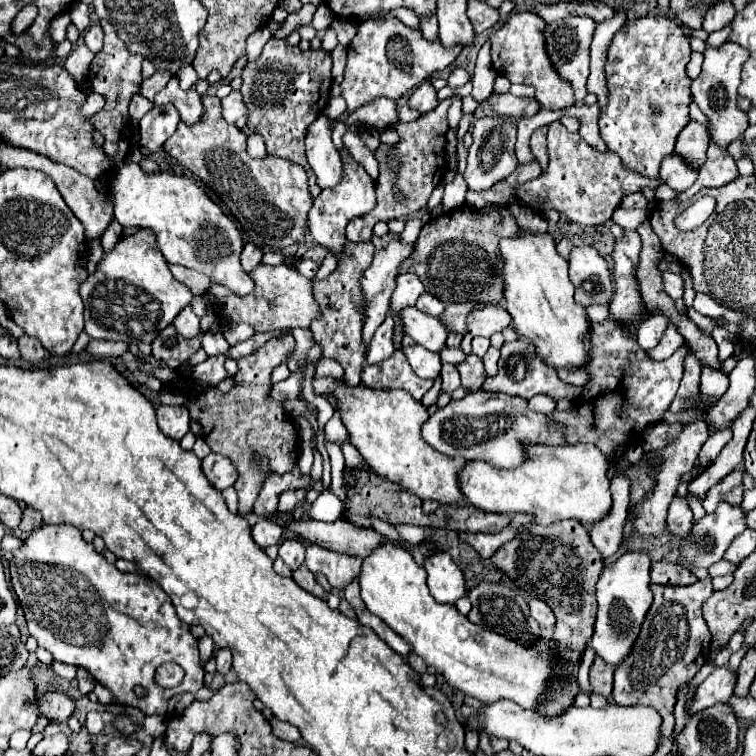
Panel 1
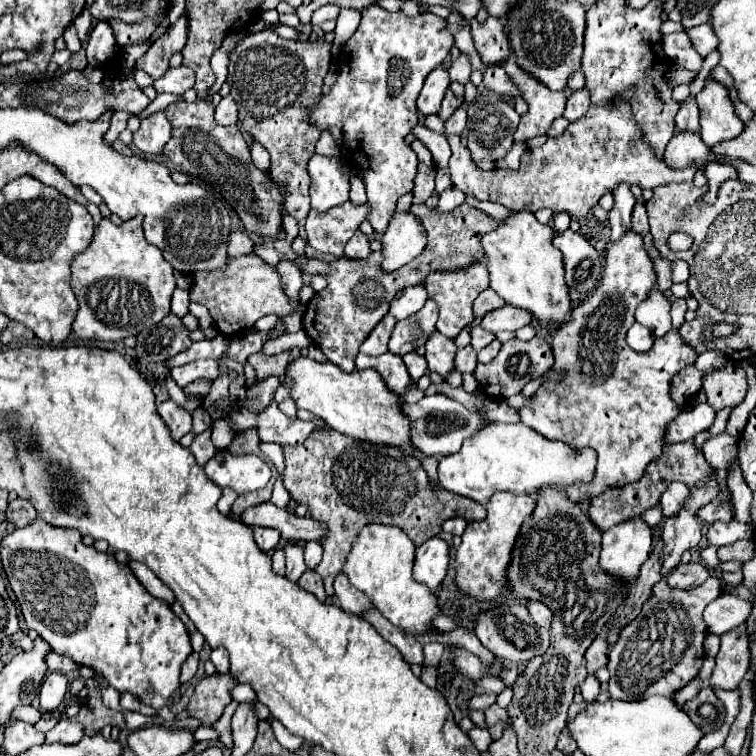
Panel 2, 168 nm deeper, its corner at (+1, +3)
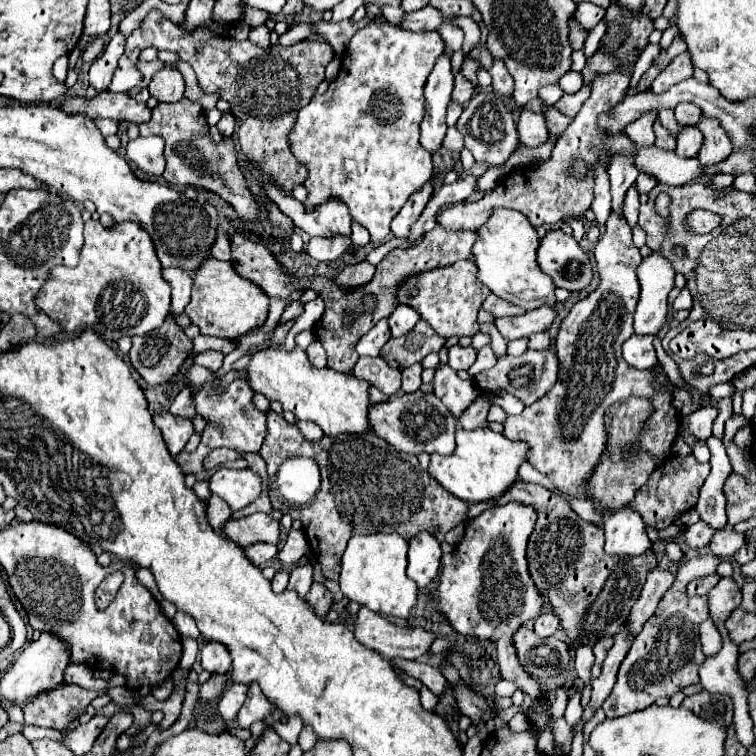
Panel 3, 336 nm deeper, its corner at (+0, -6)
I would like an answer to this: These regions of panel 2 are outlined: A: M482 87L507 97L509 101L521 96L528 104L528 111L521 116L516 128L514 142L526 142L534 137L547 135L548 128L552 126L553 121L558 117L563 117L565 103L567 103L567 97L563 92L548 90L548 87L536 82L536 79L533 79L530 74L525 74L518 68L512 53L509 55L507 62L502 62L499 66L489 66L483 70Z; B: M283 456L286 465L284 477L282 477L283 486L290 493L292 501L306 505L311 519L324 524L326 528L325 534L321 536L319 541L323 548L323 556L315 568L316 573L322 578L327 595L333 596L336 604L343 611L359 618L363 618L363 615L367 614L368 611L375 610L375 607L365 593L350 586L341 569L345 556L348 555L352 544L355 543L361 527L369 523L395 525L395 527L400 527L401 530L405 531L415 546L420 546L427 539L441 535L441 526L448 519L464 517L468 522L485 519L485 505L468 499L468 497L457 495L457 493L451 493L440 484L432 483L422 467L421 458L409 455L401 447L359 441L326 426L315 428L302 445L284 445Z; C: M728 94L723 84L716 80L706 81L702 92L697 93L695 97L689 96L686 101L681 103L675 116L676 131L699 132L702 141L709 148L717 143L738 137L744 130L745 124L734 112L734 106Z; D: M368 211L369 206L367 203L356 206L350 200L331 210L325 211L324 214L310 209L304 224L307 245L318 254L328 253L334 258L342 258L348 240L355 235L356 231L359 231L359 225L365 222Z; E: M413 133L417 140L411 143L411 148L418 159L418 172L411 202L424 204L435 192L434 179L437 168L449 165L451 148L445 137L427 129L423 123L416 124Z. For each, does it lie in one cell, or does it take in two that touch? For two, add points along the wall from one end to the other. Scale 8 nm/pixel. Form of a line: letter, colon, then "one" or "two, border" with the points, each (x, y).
A: two, border (500, 65), (520, 91), (521, 96)
B: two, border (340, 571), (332, 583), (334, 596)
C: two, border (694, 97), (698, 108), (699, 131)
D: one
E: two, border (417, 140), (429, 151), (437, 167)

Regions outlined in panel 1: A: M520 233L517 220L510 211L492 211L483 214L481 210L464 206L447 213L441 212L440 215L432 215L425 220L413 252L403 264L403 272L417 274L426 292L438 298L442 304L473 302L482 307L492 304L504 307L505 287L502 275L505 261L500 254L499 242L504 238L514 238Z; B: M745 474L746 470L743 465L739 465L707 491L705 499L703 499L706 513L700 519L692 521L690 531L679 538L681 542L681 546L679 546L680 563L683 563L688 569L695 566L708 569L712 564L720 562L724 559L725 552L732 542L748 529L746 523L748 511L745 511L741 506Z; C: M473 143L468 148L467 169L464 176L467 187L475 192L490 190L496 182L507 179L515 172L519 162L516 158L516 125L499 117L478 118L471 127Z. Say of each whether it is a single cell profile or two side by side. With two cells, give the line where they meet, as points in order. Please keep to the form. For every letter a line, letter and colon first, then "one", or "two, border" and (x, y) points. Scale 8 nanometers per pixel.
A: one
B: two, border (740, 505), (721, 500), (712, 511), (706, 513)
C: one

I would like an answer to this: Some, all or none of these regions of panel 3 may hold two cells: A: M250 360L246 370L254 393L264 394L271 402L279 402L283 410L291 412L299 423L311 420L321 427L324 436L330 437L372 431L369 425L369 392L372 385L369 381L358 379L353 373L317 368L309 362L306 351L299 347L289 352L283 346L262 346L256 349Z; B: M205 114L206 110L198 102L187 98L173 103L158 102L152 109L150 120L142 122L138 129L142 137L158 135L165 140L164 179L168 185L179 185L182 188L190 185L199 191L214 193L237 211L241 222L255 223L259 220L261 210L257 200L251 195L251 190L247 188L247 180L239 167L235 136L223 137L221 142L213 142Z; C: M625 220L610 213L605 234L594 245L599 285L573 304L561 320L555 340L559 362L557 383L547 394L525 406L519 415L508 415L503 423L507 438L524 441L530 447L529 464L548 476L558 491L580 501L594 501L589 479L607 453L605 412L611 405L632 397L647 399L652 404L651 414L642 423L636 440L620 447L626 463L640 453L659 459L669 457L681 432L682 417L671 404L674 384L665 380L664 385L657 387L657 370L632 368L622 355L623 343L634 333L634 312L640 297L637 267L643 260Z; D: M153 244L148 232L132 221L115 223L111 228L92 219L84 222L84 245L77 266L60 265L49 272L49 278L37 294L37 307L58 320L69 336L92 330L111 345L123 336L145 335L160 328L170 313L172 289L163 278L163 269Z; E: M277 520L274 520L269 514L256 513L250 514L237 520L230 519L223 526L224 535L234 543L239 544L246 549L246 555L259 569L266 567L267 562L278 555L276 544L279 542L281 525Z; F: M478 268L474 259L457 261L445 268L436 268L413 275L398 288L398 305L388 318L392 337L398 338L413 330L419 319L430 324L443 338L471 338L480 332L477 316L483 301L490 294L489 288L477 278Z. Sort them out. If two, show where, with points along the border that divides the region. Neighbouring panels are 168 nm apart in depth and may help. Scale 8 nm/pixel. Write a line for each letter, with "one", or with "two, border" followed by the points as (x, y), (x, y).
A: one
B: one
C: one
D: one
E: two, border (275, 545), (261, 541), (252, 543), (246, 549)
F: two, border (398, 303), (407, 303), (421, 318)

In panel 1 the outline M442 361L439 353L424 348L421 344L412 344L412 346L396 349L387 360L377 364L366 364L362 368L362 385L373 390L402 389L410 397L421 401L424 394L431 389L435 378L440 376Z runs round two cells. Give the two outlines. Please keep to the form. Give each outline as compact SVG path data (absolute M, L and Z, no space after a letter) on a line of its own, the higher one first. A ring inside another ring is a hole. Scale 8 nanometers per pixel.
M412 344L412 346L402 347L407 361L411 365L414 374L425 379L435 380L440 376L442 361L439 353L424 348L421 344Z
M396 349L387 360L366 364L361 373L362 385L373 390L402 389L410 397L421 401L434 382L413 373L402 349Z

